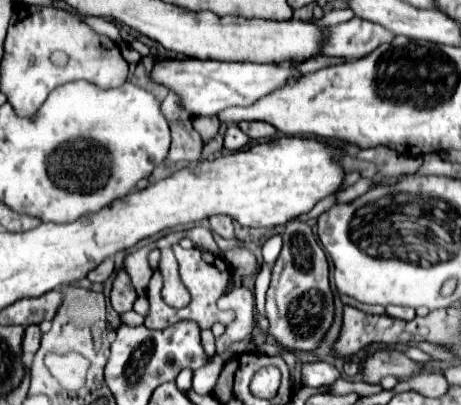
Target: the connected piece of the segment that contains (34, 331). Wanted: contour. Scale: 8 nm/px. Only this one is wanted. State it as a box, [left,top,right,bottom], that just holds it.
[22,325,40,355]

